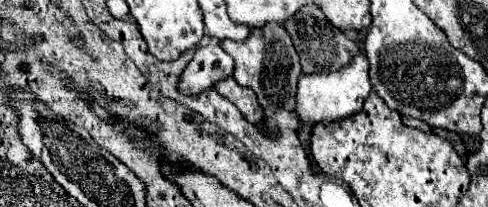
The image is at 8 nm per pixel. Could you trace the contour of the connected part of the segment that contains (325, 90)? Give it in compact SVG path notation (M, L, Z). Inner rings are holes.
M360 53L358 57L352 59L352 65L334 71L334 73L312 73L312 75L302 75L300 83L298 83L298 93L296 93L296 115L300 119L300 123L304 125L328 125L340 119L350 117L352 113L362 109L364 99L368 97L372 85L368 81L368 61L364 57L364 53Z

